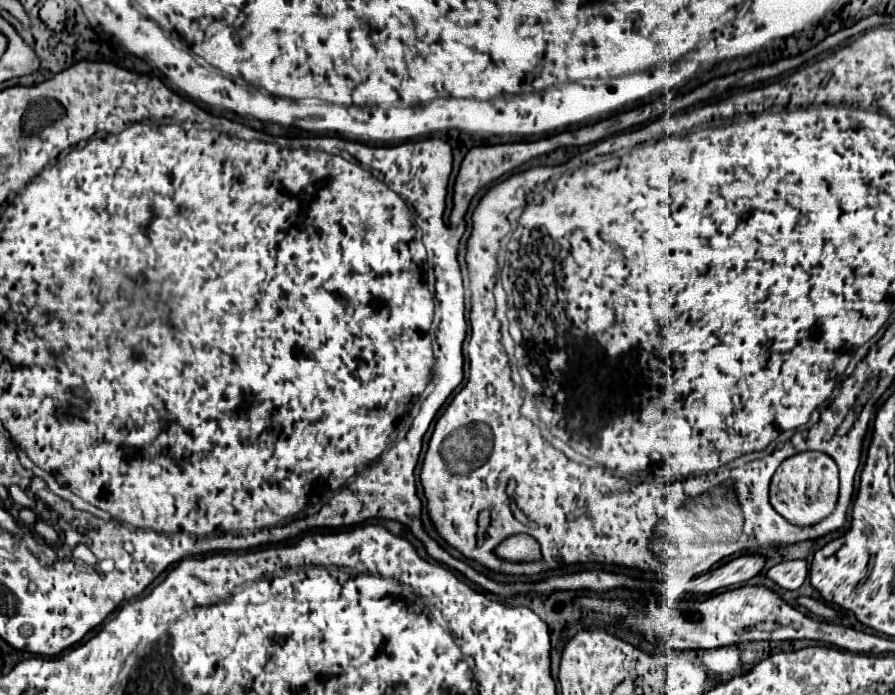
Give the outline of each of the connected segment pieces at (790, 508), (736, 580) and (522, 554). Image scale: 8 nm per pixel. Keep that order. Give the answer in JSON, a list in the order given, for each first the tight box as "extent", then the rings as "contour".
[{"extent":[770,452,838,528],"contour":[[[802,452],[786,462],[776,470],[770,482],[770,504],[774,510],[798,528],[808,528],[822,522],[826,516],[832,514],[838,500],[838,466],[836,462],[818,452]]]},{"extent":[688,554,766,594],"contour":[[[746,554],[746,556],[734,558],[728,564],[720,566],[718,570],[710,570],[708,574],[690,580],[688,592],[690,594],[712,594],[716,590],[722,590],[722,588],[728,588],[734,584],[742,584],[742,582],[754,578],[762,570],[764,562],[766,560],[758,554]]]},{"extent":[494,534,540,562],"contour":[[[516,534],[500,542],[494,554],[508,562],[536,562],[540,560],[540,544],[528,534]]]}]

